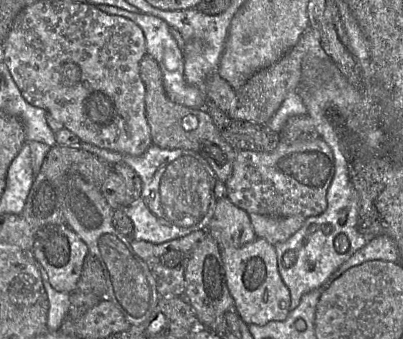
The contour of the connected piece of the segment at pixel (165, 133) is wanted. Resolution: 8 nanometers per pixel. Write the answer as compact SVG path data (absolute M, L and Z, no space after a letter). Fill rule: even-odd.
M147 53L140 61L140 76L145 86L145 114L150 128L152 143L162 149L186 149L201 155L214 170L217 179L226 182L233 169L236 150L222 137L206 109L193 109L172 102L166 95L161 69L156 60Z

